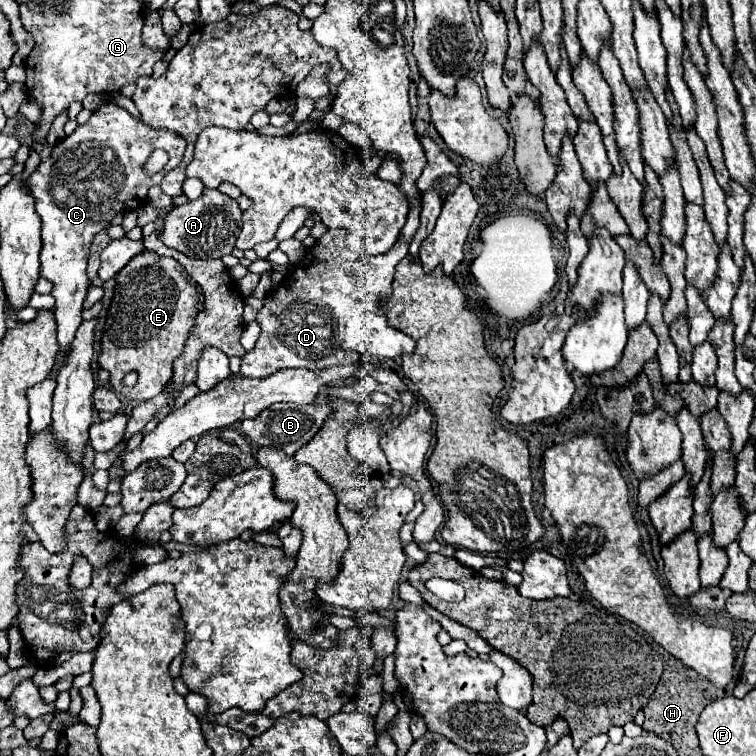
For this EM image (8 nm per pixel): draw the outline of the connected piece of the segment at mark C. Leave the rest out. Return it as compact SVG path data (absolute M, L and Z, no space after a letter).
M106 103L92 113L86 125L80 125L72 135L64 137L58 145L54 145L50 157L44 159L38 165L38 169L32 173L32 177L28 179L30 191L36 199L36 211L42 219L40 275L54 283L52 297L56 299L54 313L56 313L56 323L58 323L58 347L60 347L58 355L60 357L66 357L70 353L70 345L74 341L76 329L82 323L82 301L86 299L86 289L90 285L86 277L86 257L90 251L90 243L96 233L104 231L110 225L116 213L126 211L126 209L138 209L148 201L148 189L152 185L158 185L162 179L162 173L150 175L144 169L150 153L156 147L162 147L168 153L170 157L168 169L174 169L184 155L186 141L176 131L170 131L170 129L160 131L156 127L142 123L142 119L136 119L126 109Z

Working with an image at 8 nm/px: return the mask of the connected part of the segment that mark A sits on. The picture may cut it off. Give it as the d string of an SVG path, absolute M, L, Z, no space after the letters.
M204 189L202 195L186 205L174 205L164 217L162 241L188 257L196 259L220 259L230 255L242 227L242 209L236 199L220 193L218 189Z

